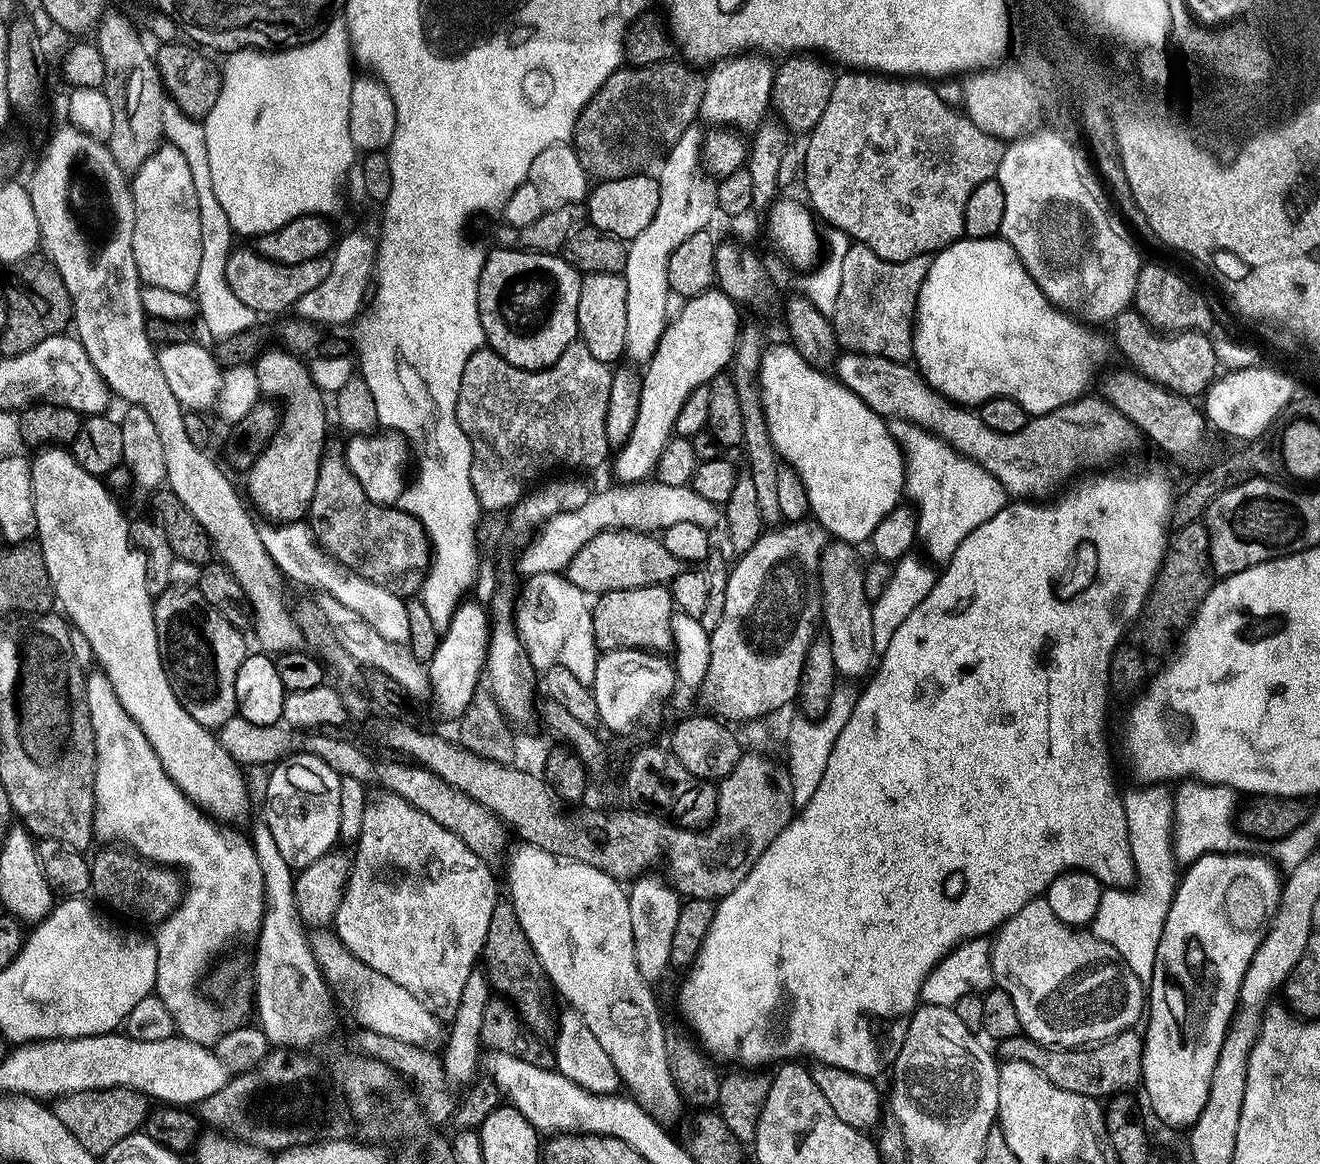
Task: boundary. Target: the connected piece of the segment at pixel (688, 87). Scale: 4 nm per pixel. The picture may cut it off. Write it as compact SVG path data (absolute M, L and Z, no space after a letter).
M673 58L665 60L663 64L651 64L650 66L642 66L641 68L633 68L631 66L621 66L617 68L614 74L610 74L610 78L606 78L606 82L597 90L590 98L590 102L580 111L580 116L576 120L576 128L572 131L572 139L570 144L575 149L578 162L584 167L587 175L597 180L613 180L614 178L622 178L623 176L635 176L641 171L640 168L655 152L663 153L665 150L672 148L674 142L678 142L678 138L682 138L682 134L687 128L693 127L697 123L700 107L702 106L702 90L704 89L705 73L699 67L693 66L688 62L681 62L679 59Z

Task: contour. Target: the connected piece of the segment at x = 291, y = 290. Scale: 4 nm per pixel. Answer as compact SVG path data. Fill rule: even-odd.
M248 246L248 248L233 247L229 254L229 261L226 262L226 278L230 290L238 296L239 301L258 314L264 314L264 312L287 313L304 294L321 285L330 272L331 259L321 258L302 262L301 265L282 265L260 255L252 246Z

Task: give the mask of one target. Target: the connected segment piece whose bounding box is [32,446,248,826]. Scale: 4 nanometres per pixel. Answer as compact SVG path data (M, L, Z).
M48 446L35 453L32 460L32 489L38 547L44 556L46 570L52 579L55 599L71 627L86 634L93 647L95 663L106 674L118 702L134 718L146 734L154 754L162 762L162 770L182 790L201 812L221 825L240 824L248 816L248 784L244 781L241 765L220 745L213 729L204 728L178 702L168 681L164 663L158 650L152 606L154 598L146 590L146 558L128 535L129 521L124 520L116 500L104 489L99 475L87 472L79 465L71 451L60 446Z

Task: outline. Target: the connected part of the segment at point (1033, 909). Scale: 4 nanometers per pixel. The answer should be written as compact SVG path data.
M1033 897L1018 914L1002 924L989 949L993 983L1013 1002L1023 1035L1044 1047L1061 1050L1097 1045L1133 1029L1139 1018L1141 1021L1146 1010L1146 996L1136 996L1136 992L1128 996L1128 988L1120 984L1120 976L1128 970L1109 959L1114 957L1109 944L1100 942L1089 931L1075 930L1058 920L1054 907L1045 897Z

